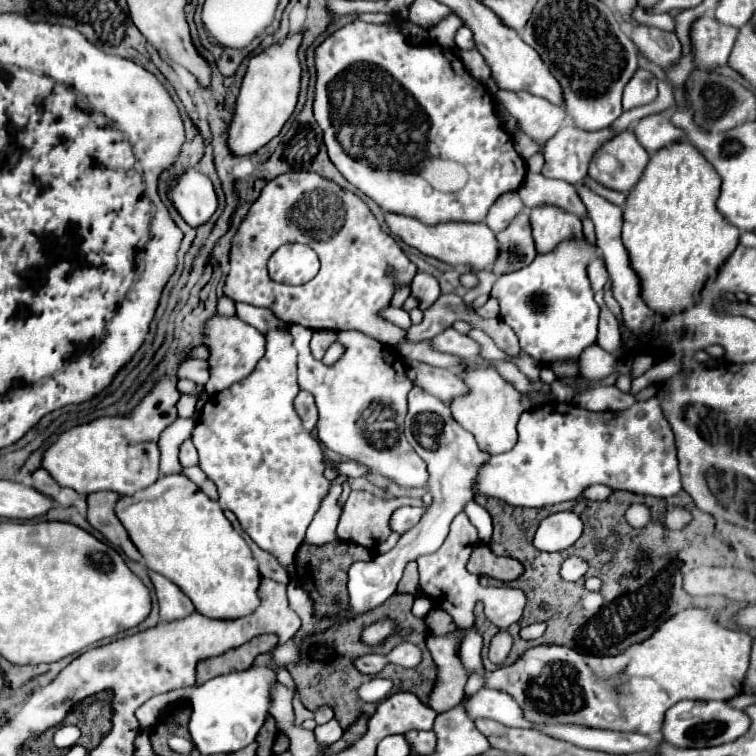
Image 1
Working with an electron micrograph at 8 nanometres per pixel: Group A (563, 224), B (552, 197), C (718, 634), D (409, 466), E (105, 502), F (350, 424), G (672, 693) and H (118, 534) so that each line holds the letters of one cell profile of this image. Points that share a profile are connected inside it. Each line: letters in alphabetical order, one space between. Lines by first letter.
A
B
C G
D F
E H

